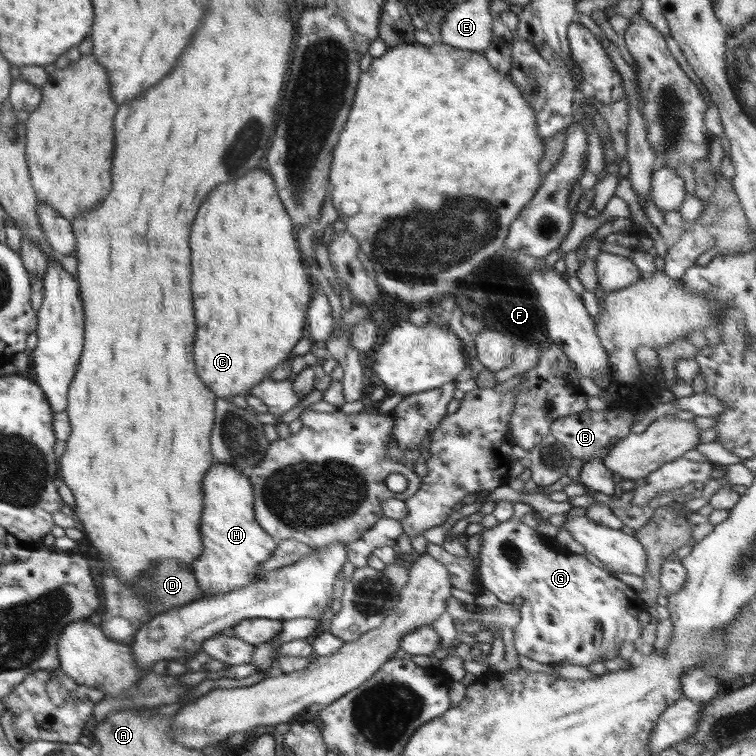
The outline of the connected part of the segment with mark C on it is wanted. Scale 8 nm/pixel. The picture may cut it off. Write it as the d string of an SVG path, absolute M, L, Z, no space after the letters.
M264 165L248 171L238 180L216 186L208 194L194 218L190 248L194 316L198 324L194 342L196 372L216 398L231 399L233 395L246 398L252 386L270 378L270 371L278 364L286 363L291 349L302 338L315 289L293 225L278 196L274 179Z

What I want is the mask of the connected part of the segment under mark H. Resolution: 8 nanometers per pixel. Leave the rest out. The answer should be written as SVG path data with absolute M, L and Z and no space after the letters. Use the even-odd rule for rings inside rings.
M212 461L210 469L204 475L202 483L202 521L200 521L200 538L202 538L202 553L193 561L192 570L196 576L201 590L205 592L205 597L222 596L256 584L260 578L257 576L257 567L270 558L274 549L276 549L276 540L256 522L254 514L254 499L252 483L249 475L246 475L240 469L228 463Z

